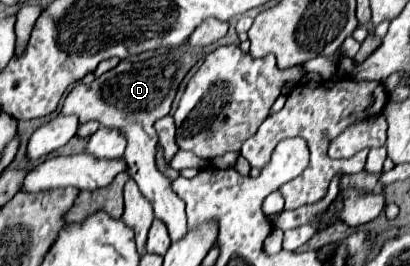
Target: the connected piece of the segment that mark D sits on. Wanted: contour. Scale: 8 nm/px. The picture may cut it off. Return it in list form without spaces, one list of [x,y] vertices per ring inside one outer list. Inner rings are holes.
[[[183,47],[173,49],[169,53],[155,55],[147,61],[129,63],[121,61],[115,69],[103,73],[99,79],[95,79],[91,85],[75,85],[75,89],[67,95],[63,103],[63,113],[75,113],[79,115],[81,123],[97,119],[101,125],[117,127],[127,135],[127,165],[129,173],[139,185],[141,193],[151,201],[155,209],[155,217],[161,219],[173,241],[181,239],[187,233],[187,217],[185,217],[185,205],[177,197],[177,193],[171,189],[171,181],[165,173],[157,169],[155,155],[157,155],[157,133],[153,129],[153,123],[165,115],[169,115],[175,93],[189,73],[189,69],[207,55],[205,53],[191,53]]]

